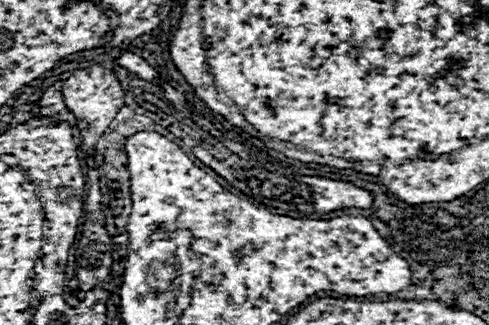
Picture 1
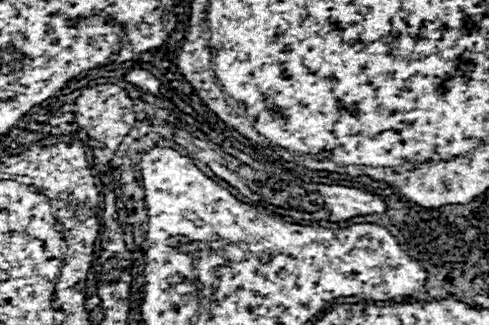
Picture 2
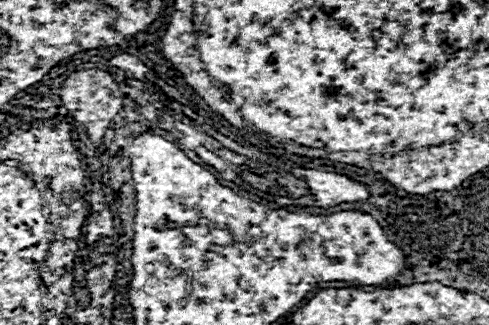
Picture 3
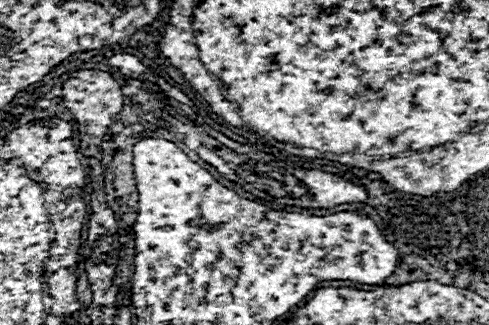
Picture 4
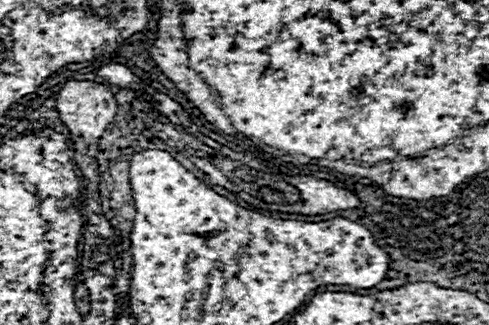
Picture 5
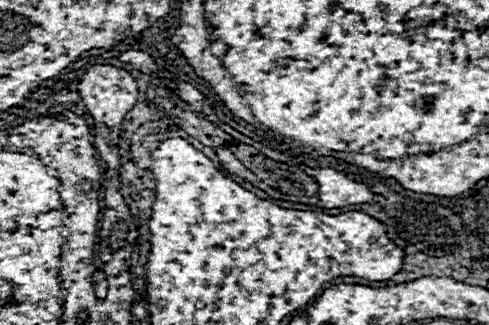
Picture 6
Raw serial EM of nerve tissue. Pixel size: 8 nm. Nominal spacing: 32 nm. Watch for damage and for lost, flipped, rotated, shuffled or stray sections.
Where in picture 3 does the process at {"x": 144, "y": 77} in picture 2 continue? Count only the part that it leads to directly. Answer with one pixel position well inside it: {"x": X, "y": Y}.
{"x": 131, "y": 66}

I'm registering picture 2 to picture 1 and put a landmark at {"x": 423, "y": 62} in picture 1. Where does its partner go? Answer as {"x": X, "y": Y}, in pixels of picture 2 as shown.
{"x": 431, "y": 65}

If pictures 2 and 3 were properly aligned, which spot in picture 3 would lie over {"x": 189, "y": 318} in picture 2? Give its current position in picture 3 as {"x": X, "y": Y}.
{"x": 174, "y": 303}

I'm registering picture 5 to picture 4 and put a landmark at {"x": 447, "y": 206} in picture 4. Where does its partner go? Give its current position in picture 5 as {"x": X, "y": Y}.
{"x": 442, "y": 209}

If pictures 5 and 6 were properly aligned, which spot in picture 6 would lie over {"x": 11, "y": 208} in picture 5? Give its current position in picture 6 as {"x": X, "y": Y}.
{"x": 30, "y": 191}

